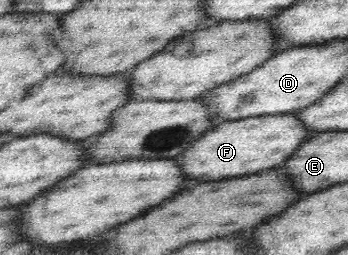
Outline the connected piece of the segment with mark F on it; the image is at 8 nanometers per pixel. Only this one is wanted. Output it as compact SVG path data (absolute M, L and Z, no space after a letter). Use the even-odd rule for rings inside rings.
M297 112L227 121L209 131L197 138L191 148L177 158L187 176L203 178L207 182L255 174L273 166L281 166L305 140L317 134L301 123Z

